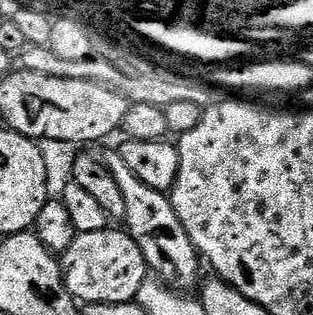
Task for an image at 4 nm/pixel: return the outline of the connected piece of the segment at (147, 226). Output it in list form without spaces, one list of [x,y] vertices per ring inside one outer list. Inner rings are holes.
[[[111,156],[111,159],[106,159],[105,165],[111,171],[113,180],[117,180],[117,188],[121,188],[121,196],[125,196],[126,233],[131,235],[138,246],[147,246],[147,240],[151,240],[155,246],[159,246],[165,252],[165,256],[171,258],[173,264],[179,264],[175,260],[177,258],[175,254],[179,254],[179,252],[185,254],[185,260],[187,258],[193,260],[193,266],[185,266],[185,268],[177,266],[181,276],[183,276],[181,280],[185,284],[176,284],[174,287],[180,292],[190,291],[196,285],[196,279],[201,274],[201,256],[193,256],[193,252],[196,250],[195,245],[189,240],[189,236],[173,208],[170,197],[162,190],[149,188],[149,184],[141,184],[141,180],[137,180],[137,176],[133,176],[133,172],[129,172],[129,167],[118,156]]]

